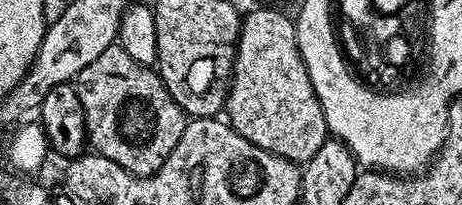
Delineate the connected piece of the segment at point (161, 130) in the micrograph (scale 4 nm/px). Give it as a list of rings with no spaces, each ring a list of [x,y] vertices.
[[[115,43],[107,47],[107,51],[99,55],[99,59],[87,63],[87,67],[79,71],[75,86],[85,112],[88,144],[96,152],[140,177],[150,177],[152,173],[159,171],[159,167],[163,167],[167,155],[175,151],[179,135],[183,135],[187,114],[179,107],[179,103],[175,103],[175,99],[171,99],[167,87],[150,66],[135,63],[135,59],[131,59],[131,55],[127,55],[127,51],[123,51],[120,44]]]

